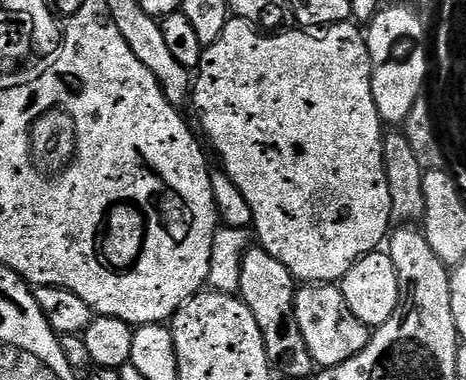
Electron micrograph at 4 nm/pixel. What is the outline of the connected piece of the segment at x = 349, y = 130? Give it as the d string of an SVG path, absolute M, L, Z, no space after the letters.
M230 16L227 27L223 27L223 35L219 35L215 43L204 46L201 64L192 82L191 105L201 112L201 125L221 155L223 170L234 181L235 187L243 193L243 198L253 212L252 228L257 229L255 237L256 240L257 237L261 240L258 241L260 248L275 255L275 259L279 259L279 263L283 263L283 267L287 267L293 278L301 283L340 282L359 259L369 253L378 252L386 244L391 233L393 211L384 167L383 122L375 107L375 95L371 95L373 64L369 45L365 42L365 33L356 28L360 29L356 24L346 23L333 25L330 29L318 33L281 31L276 35L266 35L254 29L251 23L247 23L247 19Z

